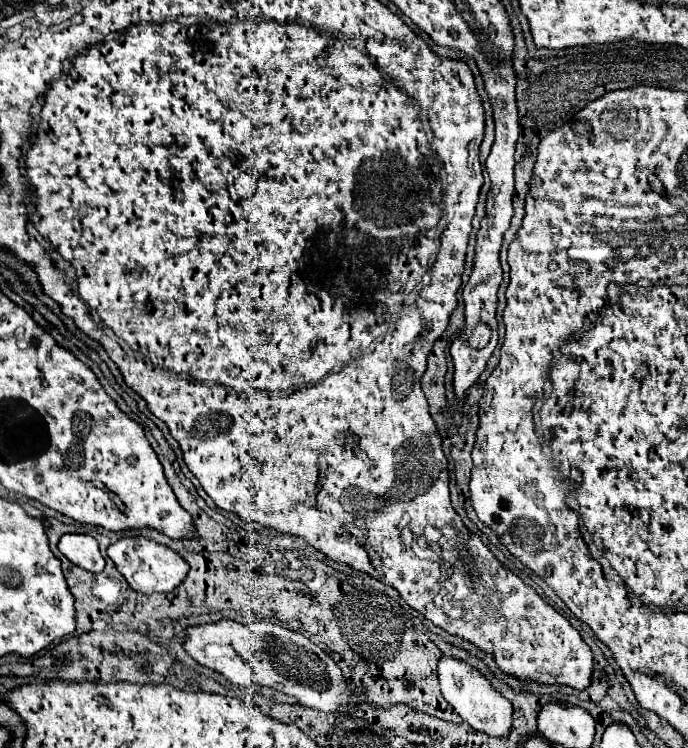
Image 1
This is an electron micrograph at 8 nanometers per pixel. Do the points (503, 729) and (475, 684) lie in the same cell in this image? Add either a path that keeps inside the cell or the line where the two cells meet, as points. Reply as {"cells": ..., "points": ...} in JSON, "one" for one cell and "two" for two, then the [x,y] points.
{"cells":"one","points":[[499,717]]}

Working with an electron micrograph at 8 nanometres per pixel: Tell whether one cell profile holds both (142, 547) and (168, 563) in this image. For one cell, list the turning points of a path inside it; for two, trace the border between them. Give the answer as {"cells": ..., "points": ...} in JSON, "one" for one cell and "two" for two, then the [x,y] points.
{"cells":"one","points":[[153,561]]}

